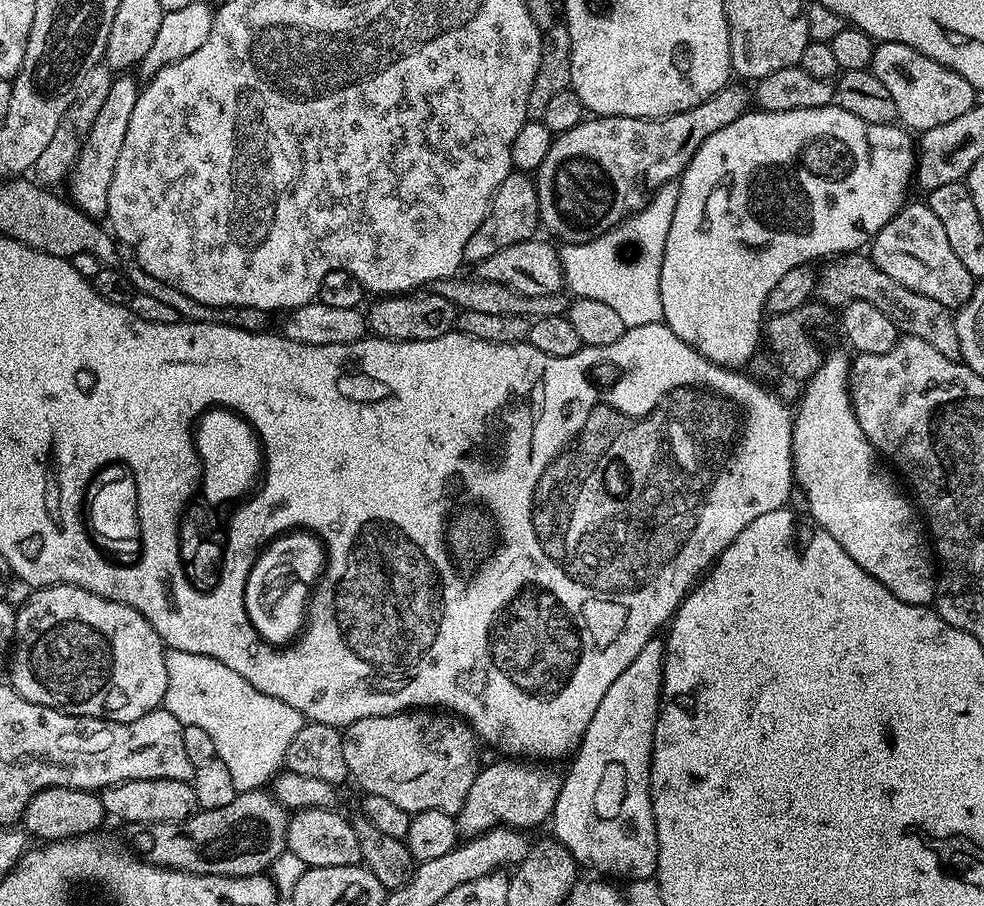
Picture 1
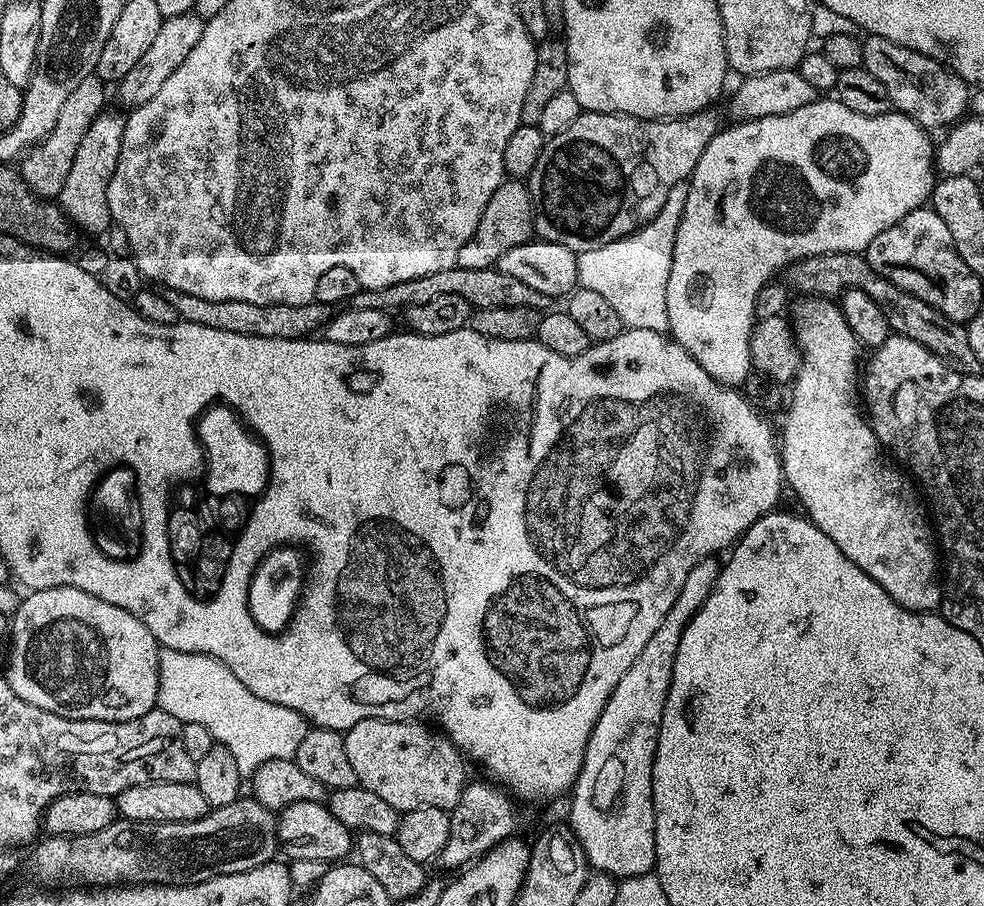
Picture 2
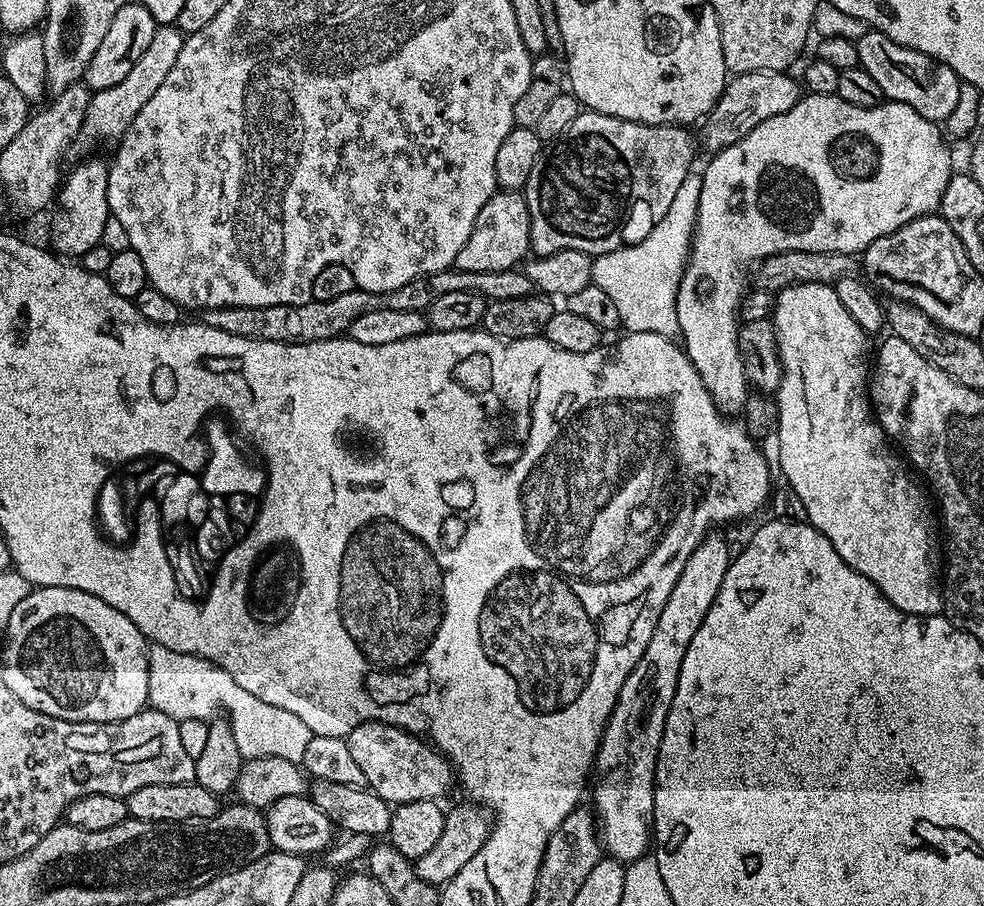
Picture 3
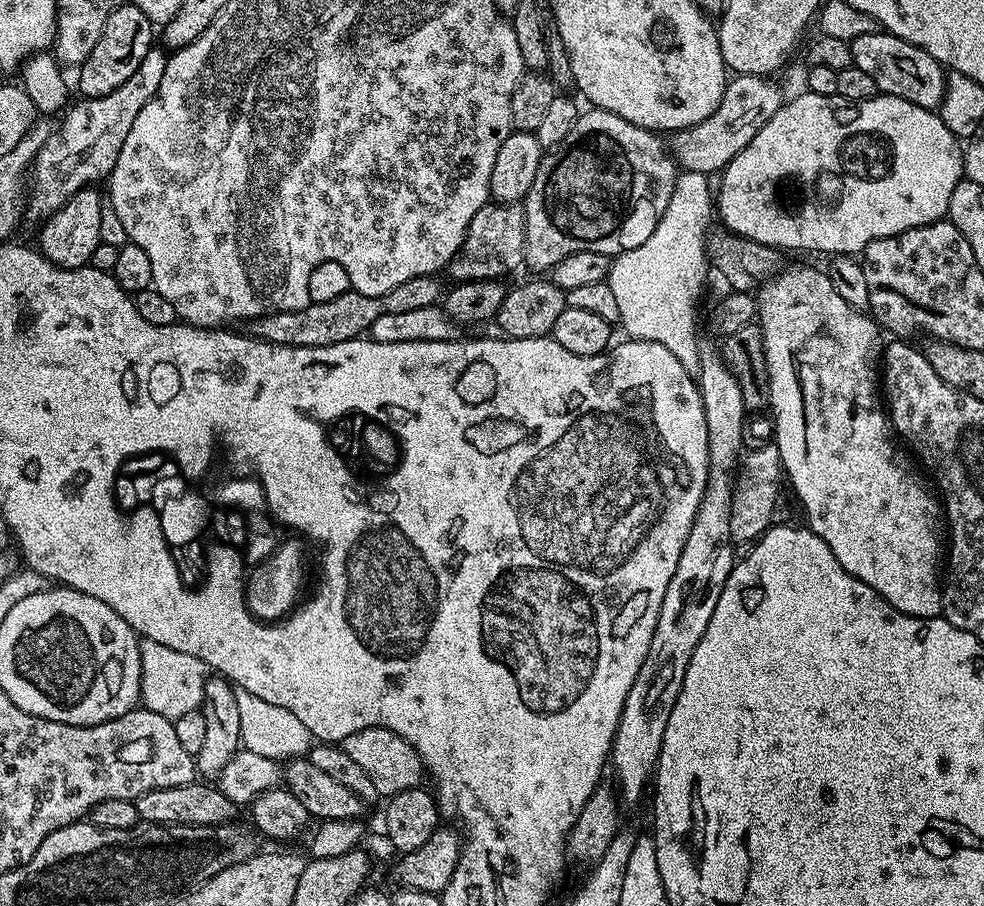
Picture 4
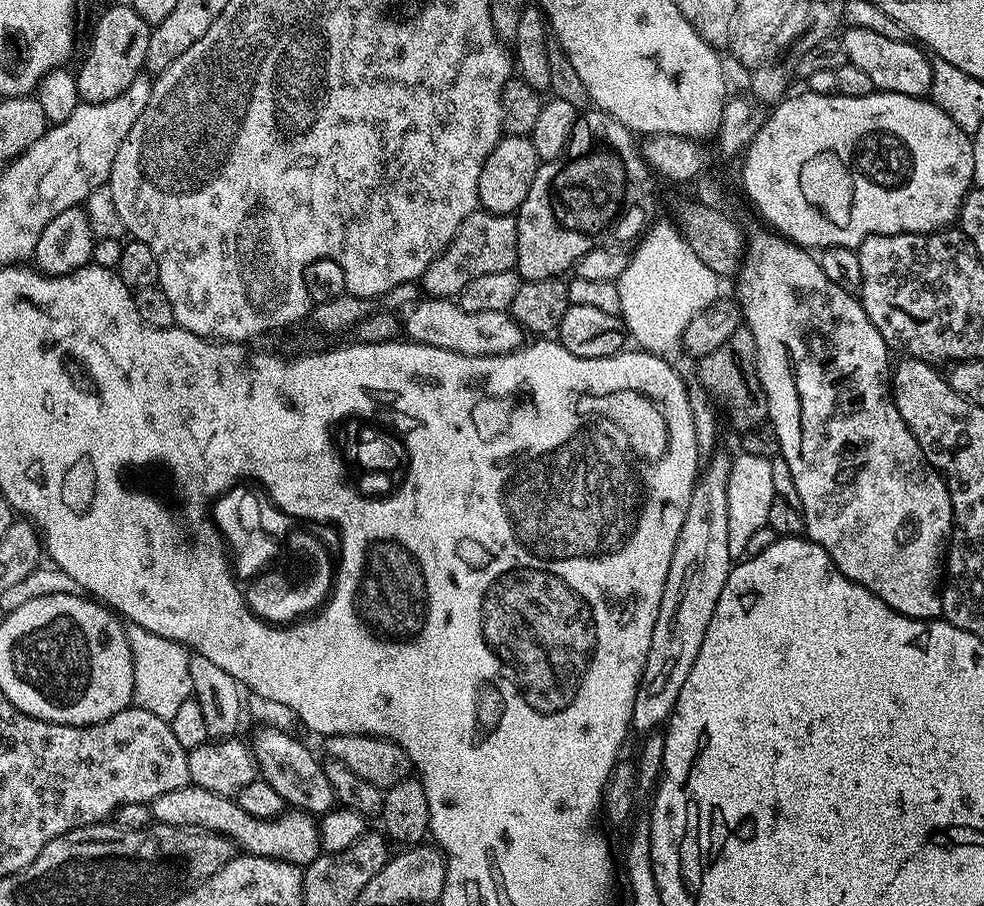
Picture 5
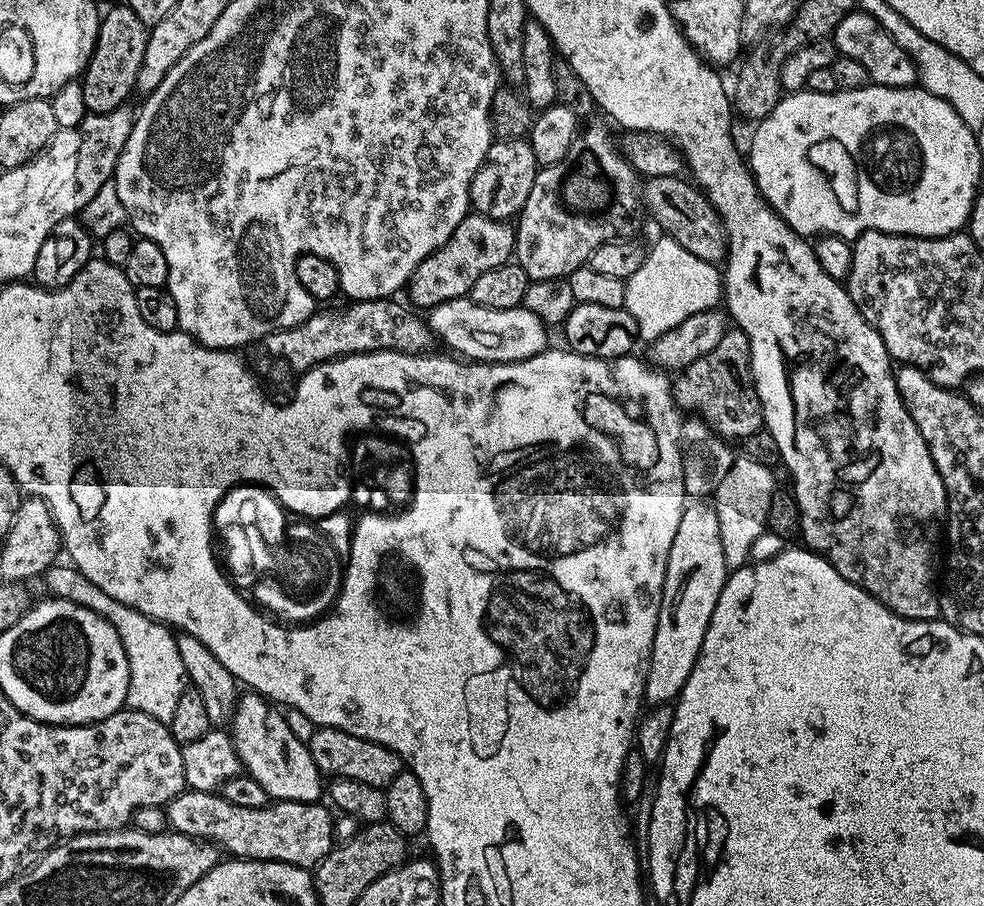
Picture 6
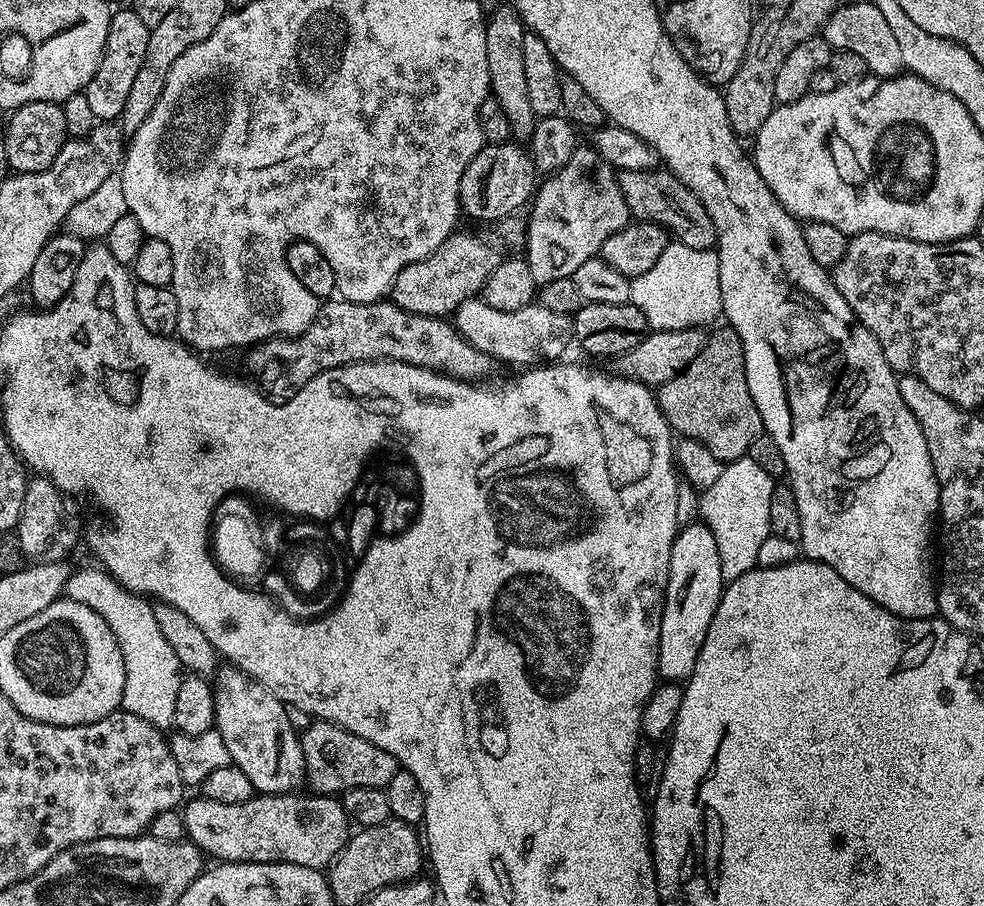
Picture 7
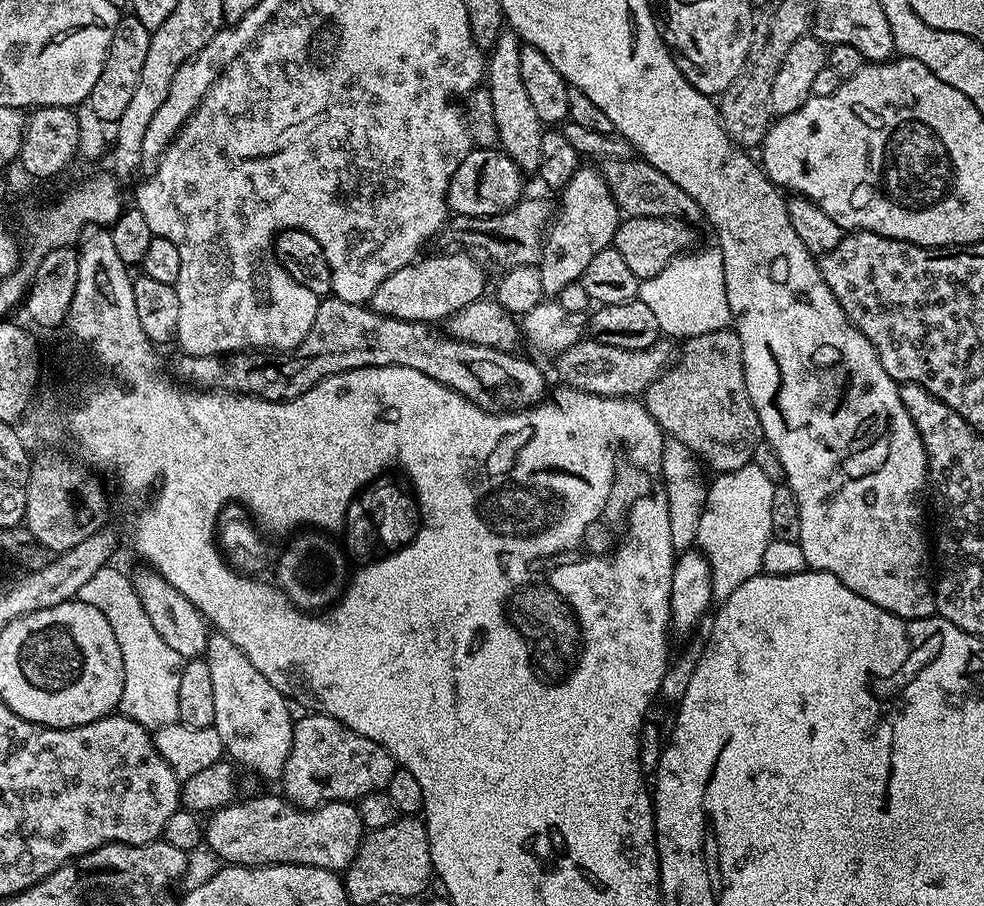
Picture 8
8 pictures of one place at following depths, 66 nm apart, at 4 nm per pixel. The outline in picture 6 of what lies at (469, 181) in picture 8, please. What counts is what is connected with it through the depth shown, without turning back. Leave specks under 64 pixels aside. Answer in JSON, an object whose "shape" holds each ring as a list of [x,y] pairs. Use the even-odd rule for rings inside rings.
{"shape":[[[497,139],[490,146],[488,156],[482,162],[478,174],[474,174],[474,182],[470,182],[471,207],[483,216],[511,221],[522,210],[526,198],[530,198],[530,189],[534,187],[537,171],[534,150],[528,145],[527,139]]]}

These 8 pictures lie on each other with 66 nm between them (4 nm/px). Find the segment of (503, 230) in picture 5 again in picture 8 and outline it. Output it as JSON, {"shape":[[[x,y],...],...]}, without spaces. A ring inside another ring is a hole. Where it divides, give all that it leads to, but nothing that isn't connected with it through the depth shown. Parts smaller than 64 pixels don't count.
{"shape":[[[452,251],[456,252],[440,252],[437,256],[424,254],[411,264],[402,266],[402,270],[394,270],[394,274],[390,274],[390,278],[386,278],[386,282],[374,290],[370,306],[383,316],[435,325],[447,321],[458,310],[481,299],[485,295],[481,261],[467,251]]]}

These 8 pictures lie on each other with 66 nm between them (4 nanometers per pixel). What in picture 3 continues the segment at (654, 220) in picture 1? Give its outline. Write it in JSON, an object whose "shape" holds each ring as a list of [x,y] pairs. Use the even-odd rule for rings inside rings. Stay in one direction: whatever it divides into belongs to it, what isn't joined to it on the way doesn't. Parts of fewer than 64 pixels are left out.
{"shape":[[[693,170],[683,180],[670,210],[666,210],[664,217],[656,221],[654,230],[646,238],[642,238],[640,244],[628,244],[624,248],[593,259],[592,283],[602,286],[602,290],[606,290],[606,295],[614,298],[614,306],[618,306],[621,325],[628,332],[653,332],[669,338],[679,333],[676,295],[684,268],[688,265],[688,249],[692,246],[692,233],[696,231],[698,194],[702,194],[702,175],[699,171]]]}

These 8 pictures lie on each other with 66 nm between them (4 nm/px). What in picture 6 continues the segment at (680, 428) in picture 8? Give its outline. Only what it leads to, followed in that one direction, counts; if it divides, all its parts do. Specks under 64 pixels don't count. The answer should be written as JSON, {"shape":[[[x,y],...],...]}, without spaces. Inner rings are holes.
{"shape":[[[729,327],[722,342],[718,342],[710,354],[702,354],[698,362],[690,362],[690,366],[675,377],[672,397],[676,399],[677,408],[703,419],[724,441],[748,440],[756,431],[761,431],[764,411],[752,381],[750,342],[744,331]]]}

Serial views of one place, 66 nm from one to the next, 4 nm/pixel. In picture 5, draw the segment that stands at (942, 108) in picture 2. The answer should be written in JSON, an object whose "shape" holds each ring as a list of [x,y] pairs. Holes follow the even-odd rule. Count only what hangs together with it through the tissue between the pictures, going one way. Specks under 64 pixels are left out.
{"shape":[[[845,27],[843,32],[844,36],[841,35],[839,41],[844,47],[845,61],[863,70],[870,78],[873,89],[921,98],[931,93],[932,63],[923,47],[904,38],[886,38],[886,34],[874,34],[874,30]]]}

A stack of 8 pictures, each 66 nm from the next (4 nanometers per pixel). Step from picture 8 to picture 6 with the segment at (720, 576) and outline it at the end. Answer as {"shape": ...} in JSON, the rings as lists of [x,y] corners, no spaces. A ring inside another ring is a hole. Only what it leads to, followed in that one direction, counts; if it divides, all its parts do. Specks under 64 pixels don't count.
{"shape":[[[742,456],[735,459],[726,477],[720,482],[713,495],[712,505],[718,514],[722,550],[729,569],[743,567],[749,561],[750,550],[767,529],[770,498],[775,489],[776,482],[771,472],[762,463]]]}

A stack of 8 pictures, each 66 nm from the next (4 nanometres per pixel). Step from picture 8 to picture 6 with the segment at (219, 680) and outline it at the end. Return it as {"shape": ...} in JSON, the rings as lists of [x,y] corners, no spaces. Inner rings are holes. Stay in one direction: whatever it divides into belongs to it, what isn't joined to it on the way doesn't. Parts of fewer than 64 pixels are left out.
{"shape":[[[251,690],[237,699],[230,721],[230,735],[240,767],[247,776],[254,778],[254,782],[258,782],[258,786],[262,786],[262,790],[266,790],[273,801],[317,803],[325,795],[325,781],[307,743],[292,733],[287,718],[280,712],[283,711],[279,707]]]}

